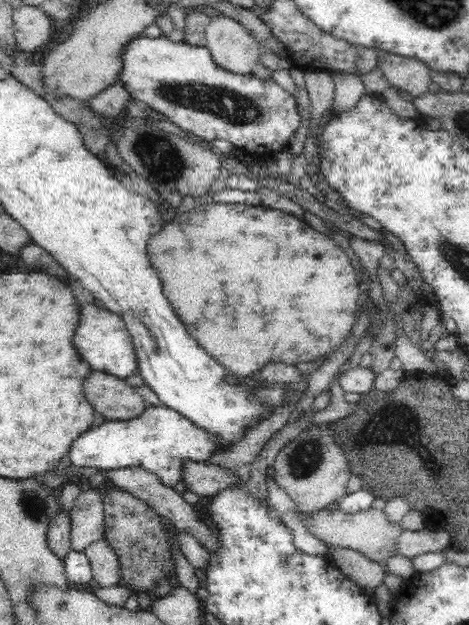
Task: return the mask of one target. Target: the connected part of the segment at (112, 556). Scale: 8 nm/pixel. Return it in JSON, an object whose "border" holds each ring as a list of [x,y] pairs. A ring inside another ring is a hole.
{"border":[[[104,538],[92,543],[84,553],[91,562],[93,578],[101,587],[120,585],[116,553]]]}

